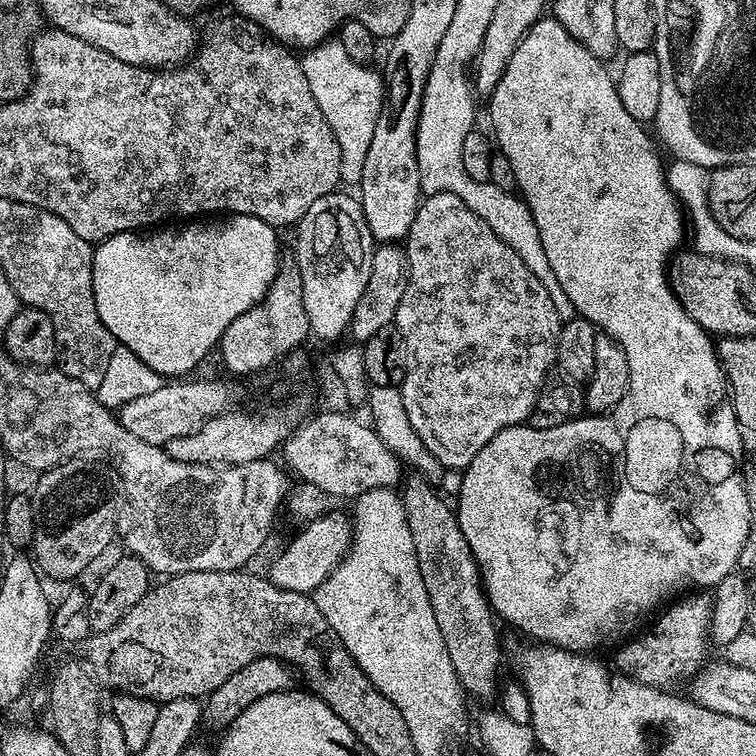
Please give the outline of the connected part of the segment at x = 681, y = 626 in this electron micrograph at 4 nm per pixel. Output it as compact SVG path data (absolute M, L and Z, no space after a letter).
M688 594L669 603L651 621L653 624L647 625L648 632L641 631L639 634L633 635L631 639L621 643L615 649L615 652L617 651L616 664L620 667L617 669L623 675L631 676L632 679L648 684L652 688L668 690L673 687L671 684L680 684L684 679L685 683L689 678L695 676L705 663L704 655L707 654L708 648L710 649L708 623L711 617L711 595Z

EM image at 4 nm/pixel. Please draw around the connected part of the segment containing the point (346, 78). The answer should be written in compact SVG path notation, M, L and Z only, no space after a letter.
M339 50L336 56L316 56L316 72L320 76L306 76L306 82L312 80L310 94L314 94L314 102L322 114L330 130L334 130L334 138L338 138L340 151L340 178L345 185L359 185L362 166L366 162L366 150L370 150L370 138L374 138L374 126L378 126L380 111L384 105L384 81L381 73L373 76L356 76L356 68L348 64L350 54Z

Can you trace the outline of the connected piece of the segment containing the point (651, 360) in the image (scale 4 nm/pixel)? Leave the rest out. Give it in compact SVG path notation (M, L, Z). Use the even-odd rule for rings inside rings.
M542 18L518 42L487 104L488 112L492 115L492 128L496 131L495 147L506 156L514 170L519 195L528 205L530 214L534 214L534 226L538 226L542 250L546 250L546 258L554 274L562 290L566 290L566 298L574 302L577 317L588 320L601 333L616 340L626 354L626 362L630 362L630 382L626 386L626 394L622 394L622 402L618 402L618 406L609 412L581 414L575 420L568 420L562 426L553 428L516 424L494 434L494 438L490 438L490 442L486 442L486 446L482 446L482 450L478 450L467 468L463 469L460 497L454 500L456 521L470 546L472 557L480 567L484 595L488 597L488 605L493 613L499 619L501 616L506 623L513 624L518 631L525 632L529 641L553 644L556 648L585 654L595 653L599 644L616 646L627 641L645 623L644 616L651 617L673 598L695 589L692 588L695 584L700 587L697 589L708 590L722 582L722 578L733 575L738 568L738 554L742 554L742 546L750 530L750 502L746 502L743 483L727 484L728 456L736 456L744 448L740 441L742 429L736 420L736 411L732 409L728 378L720 364L720 357L716 355L713 337L686 314L670 283L670 257L683 245L680 244L683 240L685 243L686 216L676 195L668 189L666 164L660 161L652 145L653 137L644 133L645 125L641 121L630 118L626 106L622 106L622 98L618 98L613 73L608 73L604 68L607 68L605 61L590 54L582 42L571 36L566 26L554 18Z

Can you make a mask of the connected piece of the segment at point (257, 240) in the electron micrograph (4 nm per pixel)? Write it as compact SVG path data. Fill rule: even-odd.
M224 214L219 218L196 218L191 222L184 222L181 228L168 228L172 226L160 226L155 230L137 230L135 232L123 232L114 234L110 238L99 241L95 245L92 254L92 273L94 274L94 302L98 306L98 318L102 318L102 326L110 330L110 334L116 339L117 345L128 347L150 368L163 378L184 378L192 372L208 355L213 355L214 349L219 345L222 334L234 318L239 318L250 310L250 306L260 303L260 300L270 290L270 282L274 282L274 274L280 269L282 255L280 256L280 240L277 229L272 228L262 218L253 216L237 216Z

